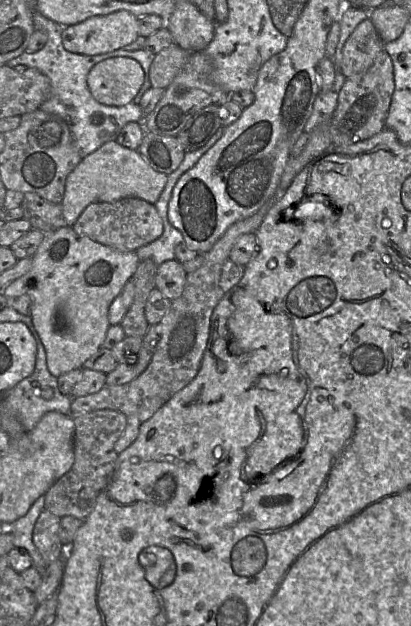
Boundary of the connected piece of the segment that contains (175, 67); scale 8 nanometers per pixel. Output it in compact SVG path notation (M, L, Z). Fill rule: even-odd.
M172 44L157 53L150 66L149 79L153 88L167 88L187 64L191 52Z

